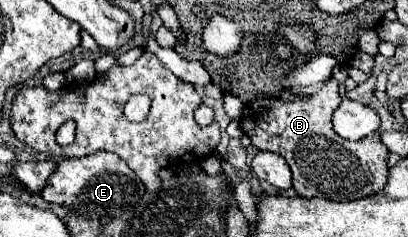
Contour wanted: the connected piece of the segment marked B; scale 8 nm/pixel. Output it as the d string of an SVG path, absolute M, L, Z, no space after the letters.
M330 78L324 88L308 100L284 102L280 98L258 98L246 104L242 130L258 150L282 154L292 170L294 190L302 198L330 198L338 202L360 200L376 194L388 180L390 152L380 142L380 134L362 140L346 140L332 128L332 114L342 102L338 84Z

